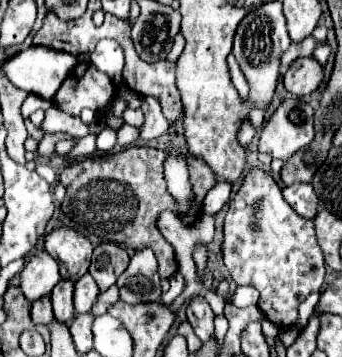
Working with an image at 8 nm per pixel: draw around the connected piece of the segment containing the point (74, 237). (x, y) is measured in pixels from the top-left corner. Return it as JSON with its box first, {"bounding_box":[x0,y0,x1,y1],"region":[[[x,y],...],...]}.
{"bounding_box":[45,226,93,282],"region":[[[59,226],[45,236],[45,250],[57,260],[61,276],[77,282],[89,268],[93,244],[81,232]]]}

